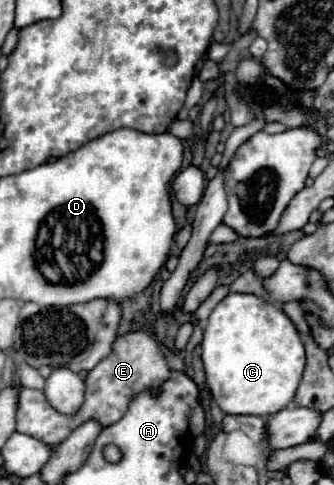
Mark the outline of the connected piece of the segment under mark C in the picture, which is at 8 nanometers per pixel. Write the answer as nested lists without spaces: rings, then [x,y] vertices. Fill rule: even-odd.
[[[228,293],[208,317],[202,363],[208,389],[224,413],[272,415],[294,399],[306,355],[298,329],[282,309],[256,295]]]

